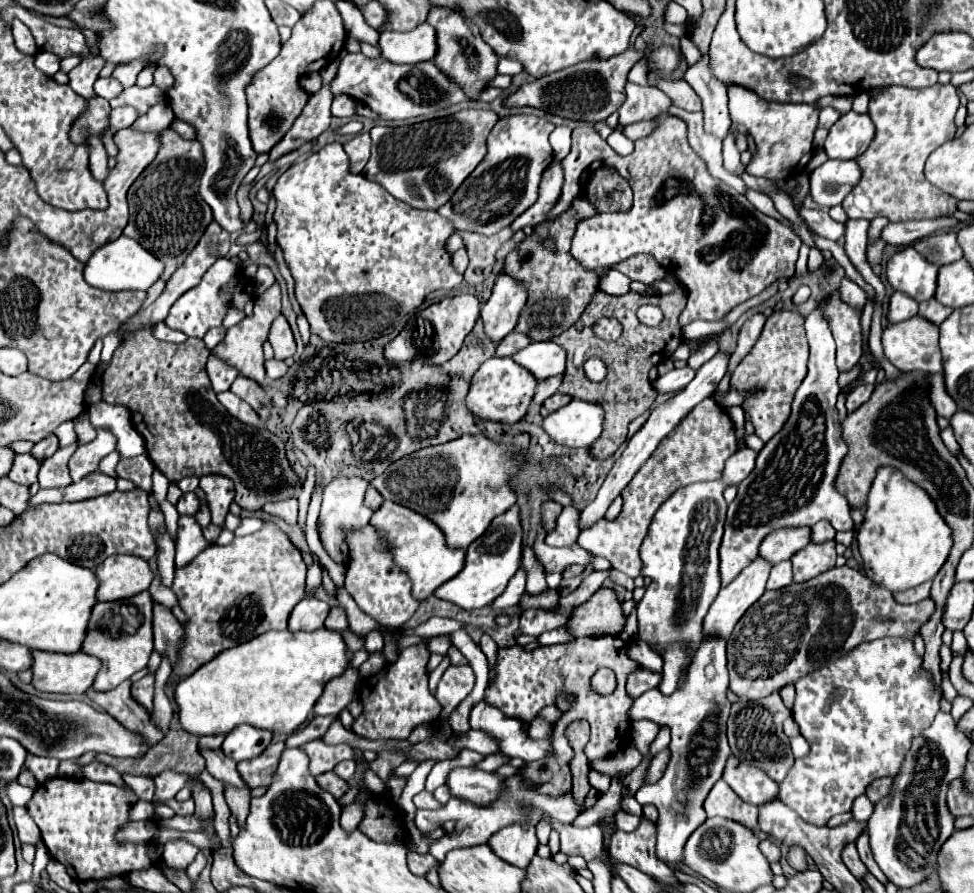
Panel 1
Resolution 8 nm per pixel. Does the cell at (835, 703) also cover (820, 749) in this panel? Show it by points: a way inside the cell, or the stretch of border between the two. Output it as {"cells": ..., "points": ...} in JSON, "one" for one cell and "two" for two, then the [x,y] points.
{"cells":"one","points":[[828,726]]}

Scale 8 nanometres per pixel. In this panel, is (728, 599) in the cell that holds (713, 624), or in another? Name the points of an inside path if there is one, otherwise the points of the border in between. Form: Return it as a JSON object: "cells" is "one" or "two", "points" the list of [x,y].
{"cells":"one","points":[[716,612]]}

